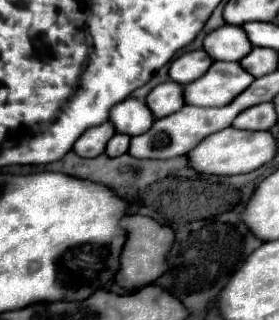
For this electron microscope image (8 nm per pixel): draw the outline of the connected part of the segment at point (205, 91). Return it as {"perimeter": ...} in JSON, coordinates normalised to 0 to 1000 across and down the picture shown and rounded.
{"perimeter":[[[767,191],[724,247],[659,272],[659,309],[710,334],[796,334],[860,297],[910,241],[860,197]]]}

